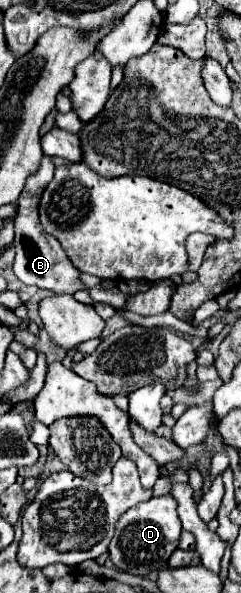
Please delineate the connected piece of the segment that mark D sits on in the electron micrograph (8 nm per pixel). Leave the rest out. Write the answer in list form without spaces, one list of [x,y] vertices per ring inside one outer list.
[[[170,494],[150,498],[148,502],[132,506],[118,518],[112,544],[108,546],[110,560],[120,572],[128,572],[134,576],[148,576],[168,566],[168,558],[178,548],[180,532],[182,524],[176,512],[176,500]]]

